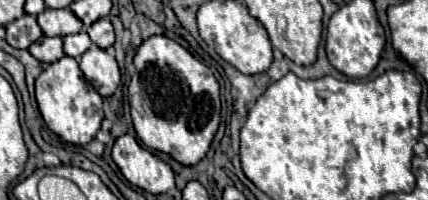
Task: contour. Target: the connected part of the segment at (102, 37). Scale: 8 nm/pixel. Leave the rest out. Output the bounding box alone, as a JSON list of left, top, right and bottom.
[88,18,114,48]

